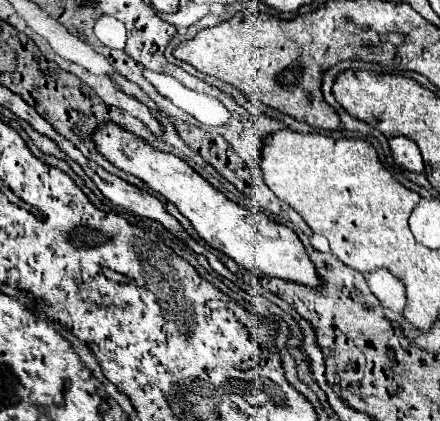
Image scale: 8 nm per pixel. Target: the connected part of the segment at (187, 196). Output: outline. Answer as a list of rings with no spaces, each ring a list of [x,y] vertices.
[[[104,122],[98,126],[98,130],[92,132],[92,142],[108,162],[112,162],[116,168],[140,178],[146,182],[154,192],[164,196],[168,202],[172,202],[182,216],[186,216],[196,232],[216,250],[230,256],[236,264],[252,270],[254,274],[268,274],[278,276],[284,280],[292,280],[306,286],[318,286],[318,274],[314,264],[310,262],[300,238],[294,230],[280,222],[270,222],[270,218],[262,212],[256,214],[252,210],[246,210],[238,206],[236,202],[228,200],[220,190],[216,190],[208,180],[204,180],[194,168],[190,168],[184,160],[180,160],[174,154],[160,152],[152,148],[146,140],[140,136],[122,130],[116,122]]]

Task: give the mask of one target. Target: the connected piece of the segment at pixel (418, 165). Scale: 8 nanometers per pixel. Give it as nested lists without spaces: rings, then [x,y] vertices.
[[[394,136],[394,138],[390,138],[390,150],[392,150],[394,160],[396,160],[404,170],[424,172],[424,164],[422,164],[420,150],[418,150],[418,146],[416,146],[412,140],[402,138],[402,136]]]

